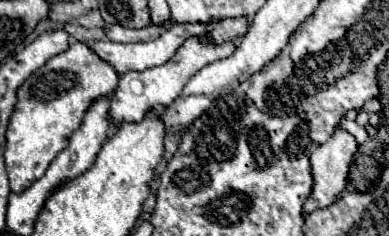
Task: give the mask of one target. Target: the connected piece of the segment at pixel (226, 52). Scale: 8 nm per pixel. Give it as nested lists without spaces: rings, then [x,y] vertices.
[[[191,38],[191,42],[185,42],[167,64],[157,66],[157,68],[149,68],[149,70],[143,70],[143,72],[125,74],[119,80],[119,88],[115,90],[113,100],[111,100],[111,110],[109,110],[111,120],[115,124],[139,122],[149,108],[161,108],[161,106],[165,108],[165,106],[169,106],[181,94],[183,86],[189,82],[189,78],[197,70],[201,70],[203,66],[207,66],[211,62],[229,58],[231,54],[233,54],[233,44],[227,44],[227,46],[203,46],[203,42],[199,42],[199,38]]]

